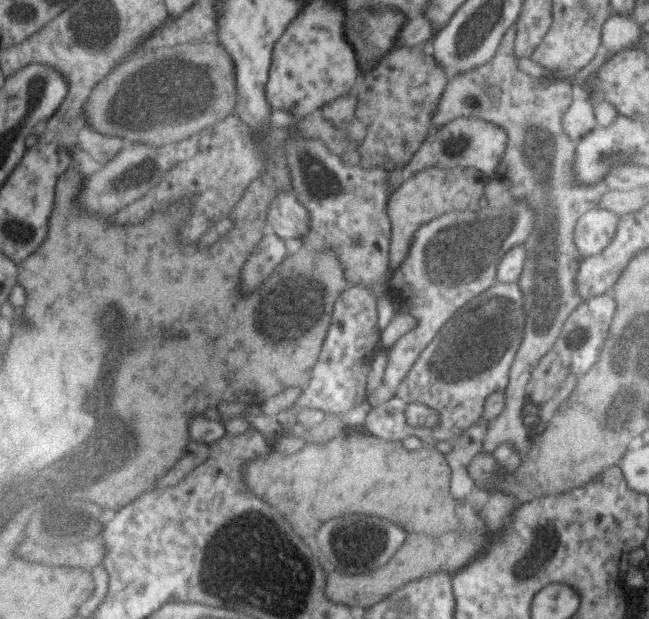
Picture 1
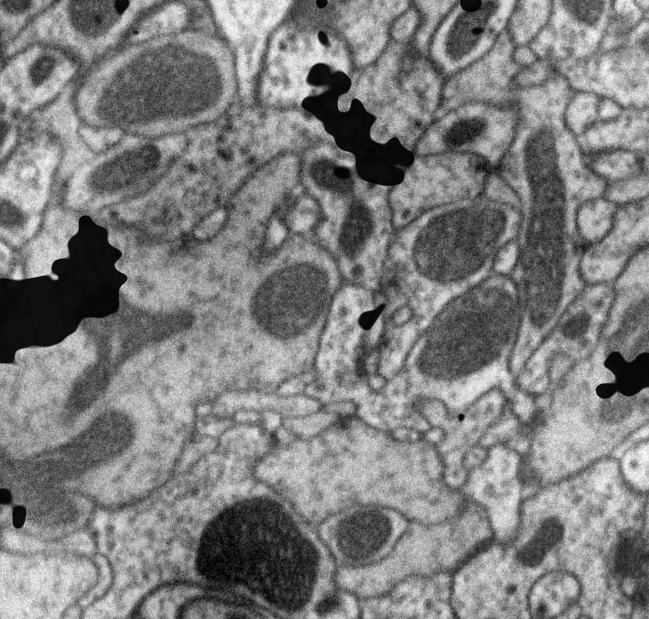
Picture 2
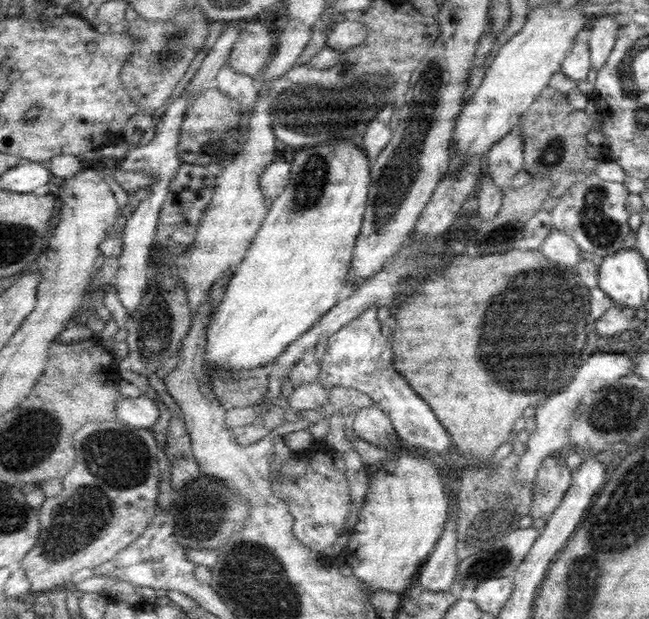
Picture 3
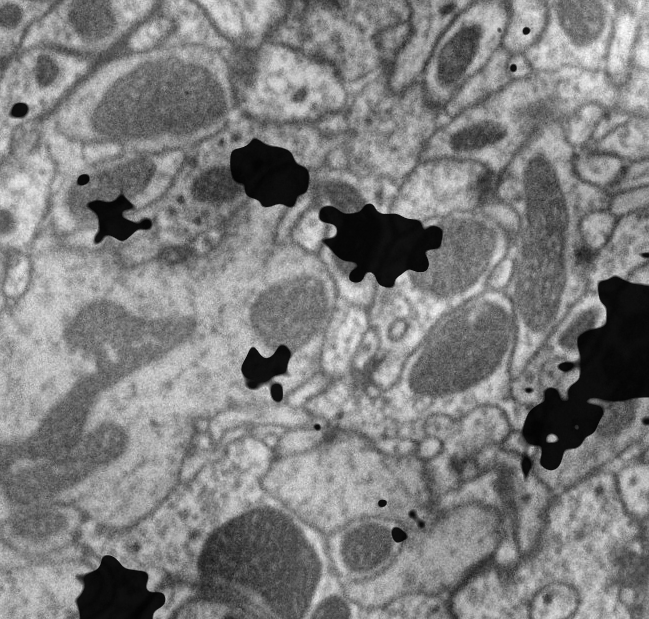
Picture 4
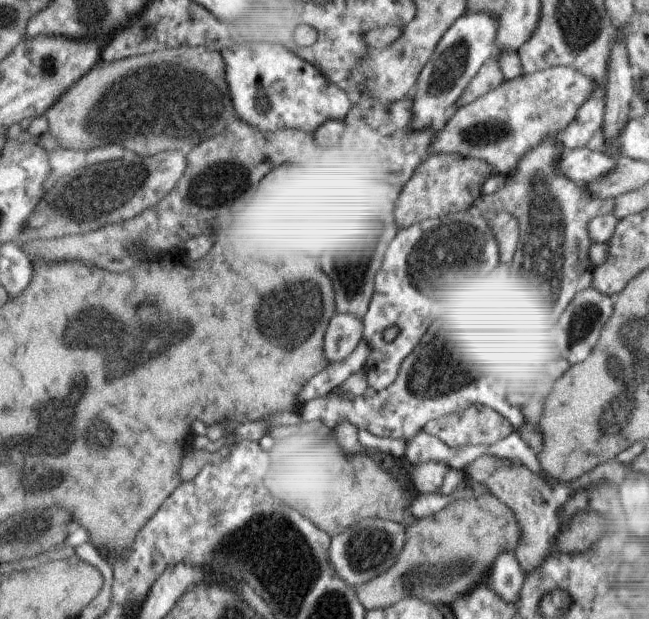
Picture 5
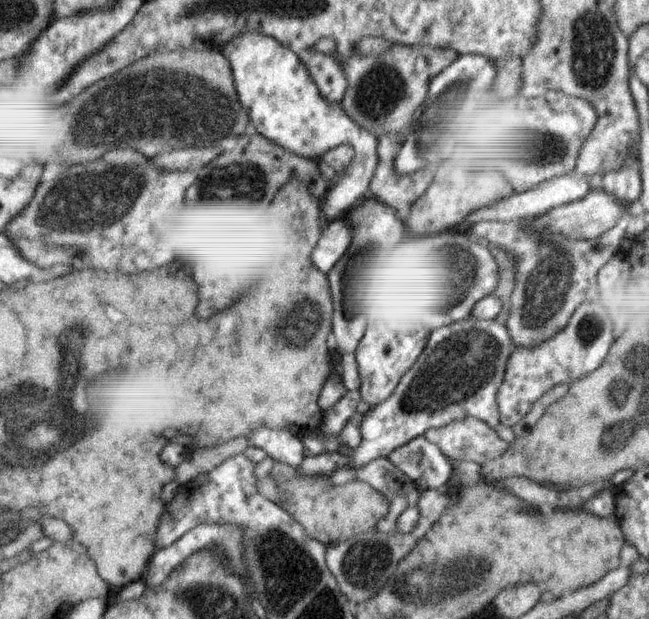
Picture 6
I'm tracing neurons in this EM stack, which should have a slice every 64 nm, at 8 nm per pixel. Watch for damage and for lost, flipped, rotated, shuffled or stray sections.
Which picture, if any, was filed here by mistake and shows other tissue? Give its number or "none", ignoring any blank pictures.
3

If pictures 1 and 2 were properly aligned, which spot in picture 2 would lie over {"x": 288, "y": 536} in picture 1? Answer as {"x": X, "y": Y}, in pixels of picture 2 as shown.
{"x": 288, "y": 525}

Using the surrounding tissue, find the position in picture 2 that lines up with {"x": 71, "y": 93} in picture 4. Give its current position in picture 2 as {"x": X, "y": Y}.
{"x": 72, "y": 82}

